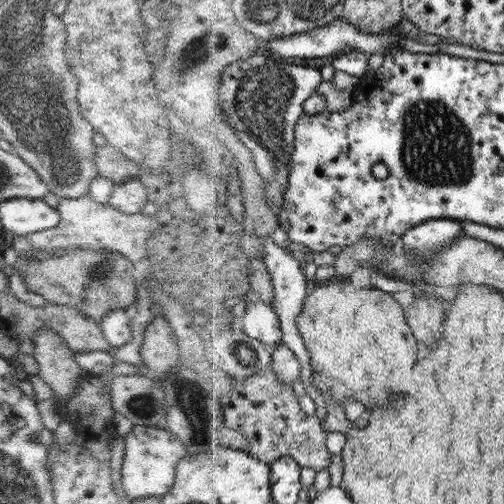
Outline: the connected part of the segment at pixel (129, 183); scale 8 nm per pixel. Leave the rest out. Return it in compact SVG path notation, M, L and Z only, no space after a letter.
M131 178L116 185L109 205L126 215L142 212L147 204L146 188L138 178Z

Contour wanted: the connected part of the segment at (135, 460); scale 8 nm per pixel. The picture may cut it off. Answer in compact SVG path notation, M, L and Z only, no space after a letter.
M133 425L124 436L124 463L122 464L122 486L128 501L148 497L163 497L172 488L180 459L186 455L184 445L167 428Z

